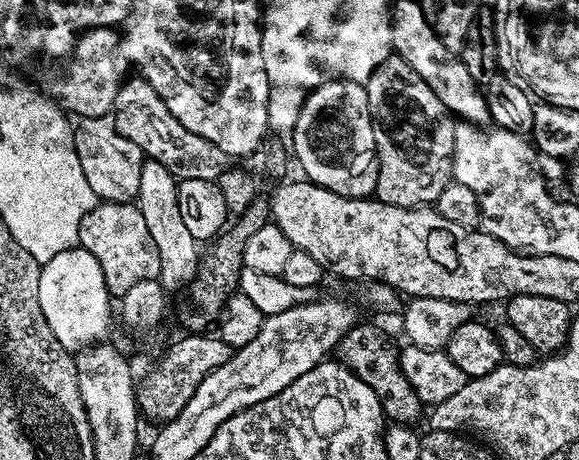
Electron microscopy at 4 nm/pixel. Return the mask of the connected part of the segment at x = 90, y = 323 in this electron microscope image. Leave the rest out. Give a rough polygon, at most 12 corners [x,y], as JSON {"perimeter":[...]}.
{"perimeter":[[89,251],[42,262],[39,302],[68,351],[102,342],[101,274]]}

